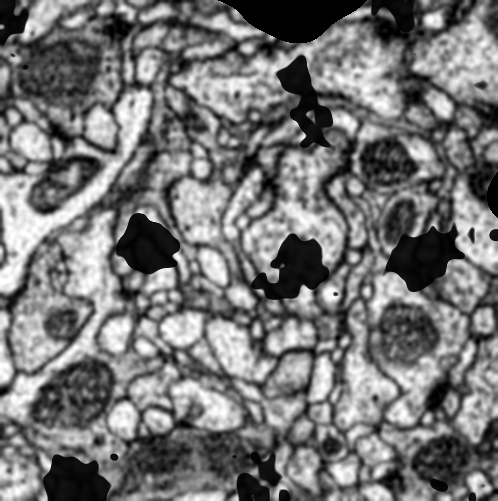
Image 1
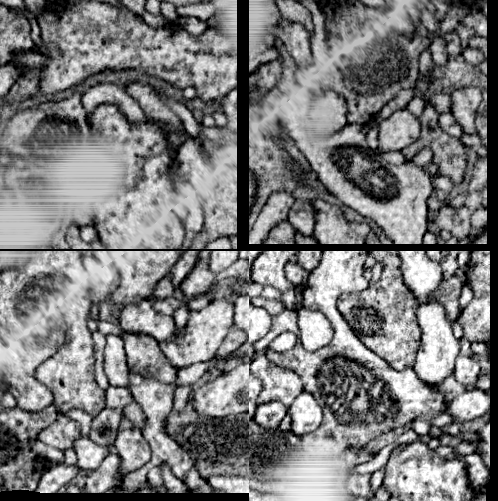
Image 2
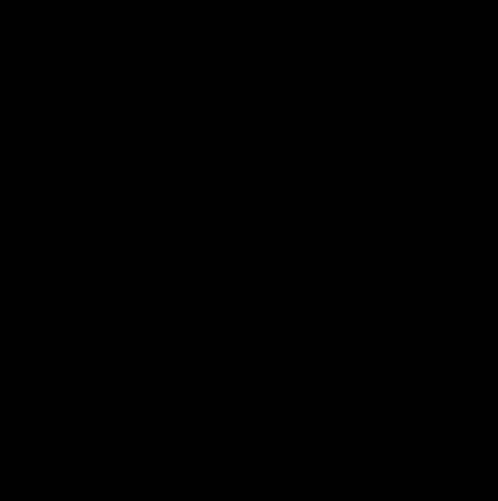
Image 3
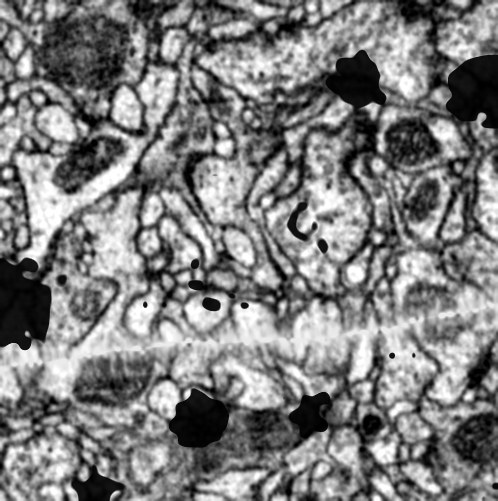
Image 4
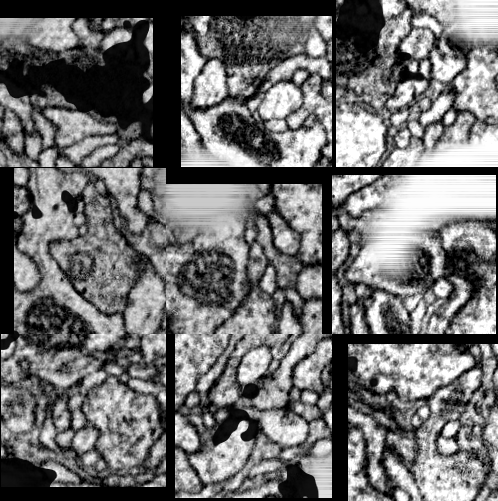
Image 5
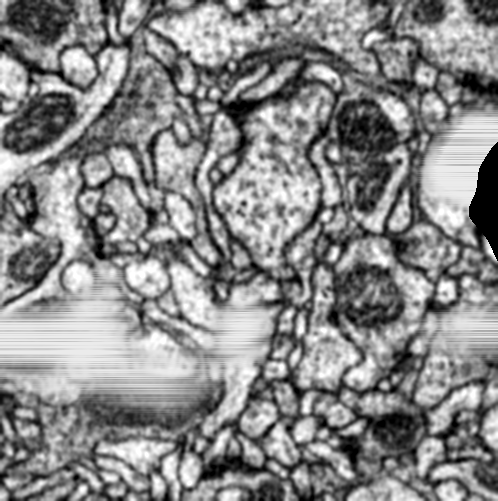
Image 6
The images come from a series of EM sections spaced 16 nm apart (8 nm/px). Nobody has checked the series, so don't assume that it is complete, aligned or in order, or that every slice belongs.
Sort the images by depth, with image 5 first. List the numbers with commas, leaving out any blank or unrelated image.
5, 4, 1, 2, 6

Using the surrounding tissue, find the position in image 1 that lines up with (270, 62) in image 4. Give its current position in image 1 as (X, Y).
(246, 83)

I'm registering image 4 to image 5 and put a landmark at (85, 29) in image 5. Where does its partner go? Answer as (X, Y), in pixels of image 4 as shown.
(231, 389)

